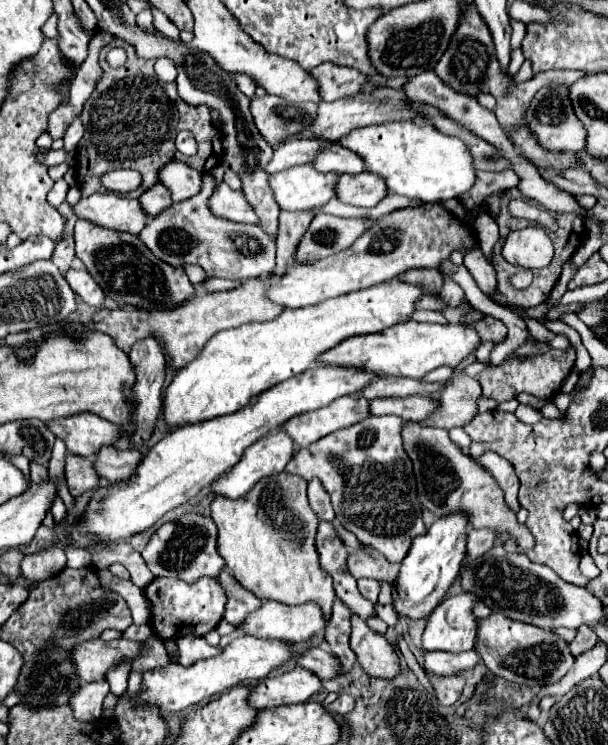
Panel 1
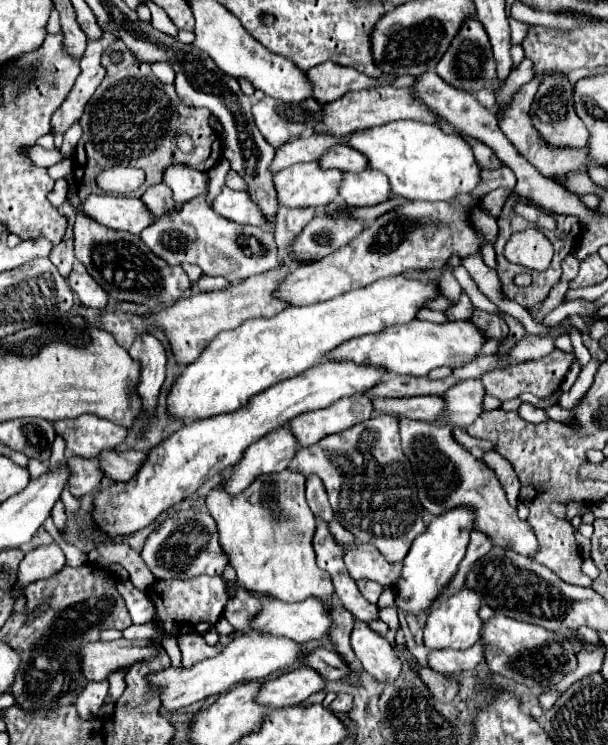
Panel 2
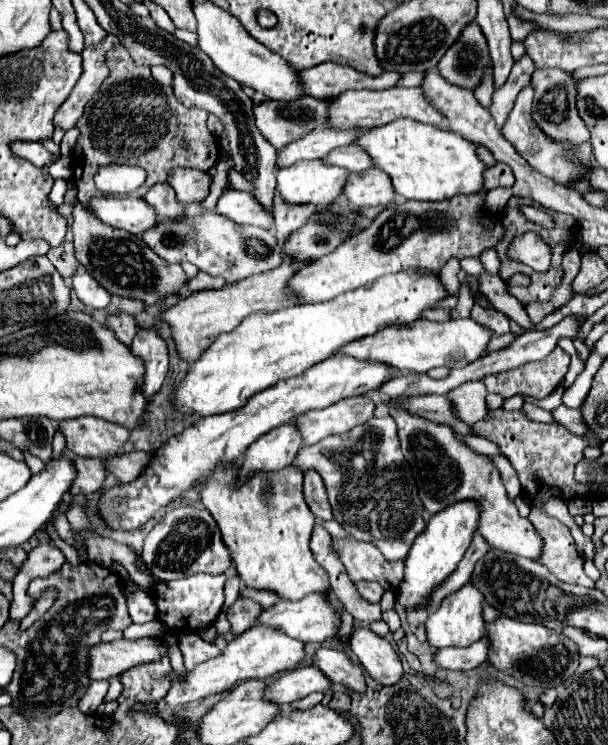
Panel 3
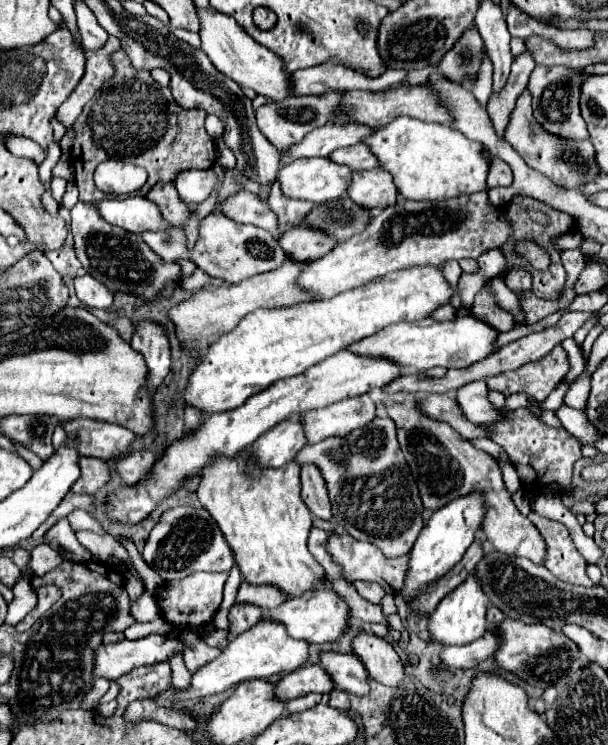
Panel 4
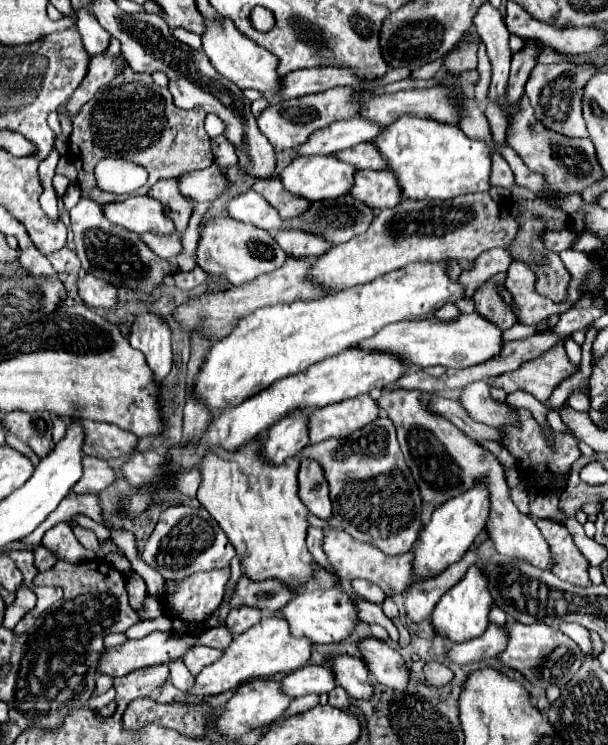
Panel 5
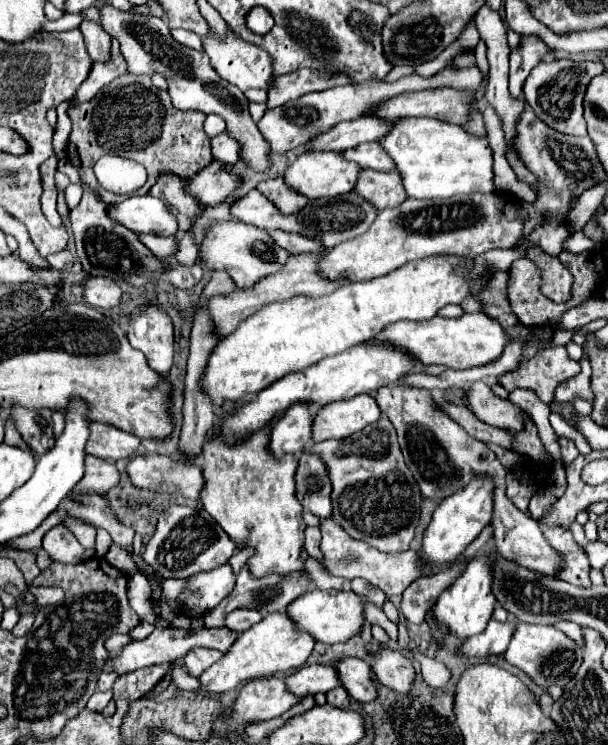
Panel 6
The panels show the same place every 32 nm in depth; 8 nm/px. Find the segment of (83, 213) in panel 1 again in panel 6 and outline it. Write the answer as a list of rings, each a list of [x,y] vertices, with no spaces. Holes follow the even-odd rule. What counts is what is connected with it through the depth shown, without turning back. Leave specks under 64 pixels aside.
[[[150,194],[128,196],[124,202],[110,206],[108,216],[136,234],[152,232],[158,236],[174,236],[178,230],[178,224],[164,202]]]

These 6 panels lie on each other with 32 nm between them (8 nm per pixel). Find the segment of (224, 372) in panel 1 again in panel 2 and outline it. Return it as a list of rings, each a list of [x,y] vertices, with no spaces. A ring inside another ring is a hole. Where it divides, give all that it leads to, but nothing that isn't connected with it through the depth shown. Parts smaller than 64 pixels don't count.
[[[400,274],[320,304],[286,308],[272,320],[246,320],[236,330],[220,332],[198,360],[188,364],[174,380],[166,398],[168,416],[176,420],[202,420],[236,412],[246,406],[254,394],[320,364],[324,356],[342,342],[414,320],[418,308],[436,296],[440,296],[440,290],[432,282]]]

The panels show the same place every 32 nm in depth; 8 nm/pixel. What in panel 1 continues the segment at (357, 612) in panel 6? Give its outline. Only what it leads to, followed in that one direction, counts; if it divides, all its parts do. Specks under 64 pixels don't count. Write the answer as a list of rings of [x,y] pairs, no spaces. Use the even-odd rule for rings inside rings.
[[[262,602],[260,608],[250,612],[244,624],[238,630],[246,636],[260,640],[284,640],[284,642],[302,642],[310,636],[320,634],[326,628],[324,616],[316,604],[304,606],[286,606],[276,602]]]

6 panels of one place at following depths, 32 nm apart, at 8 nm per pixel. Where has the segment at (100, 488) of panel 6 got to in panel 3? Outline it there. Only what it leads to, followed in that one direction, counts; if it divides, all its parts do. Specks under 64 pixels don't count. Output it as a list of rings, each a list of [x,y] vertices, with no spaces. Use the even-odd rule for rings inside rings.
[[[78,456],[72,460],[72,464],[78,472],[76,480],[72,480],[72,486],[70,486],[72,496],[86,496],[102,488],[102,482],[106,478],[106,468],[102,460],[88,460]]]

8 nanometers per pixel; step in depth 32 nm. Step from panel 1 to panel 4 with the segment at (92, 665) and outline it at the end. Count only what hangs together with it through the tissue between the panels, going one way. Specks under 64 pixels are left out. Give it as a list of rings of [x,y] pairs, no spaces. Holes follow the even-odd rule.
[[[152,634],[152,636],[140,638],[140,640],[120,640],[114,644],[102,644],[94,652],[94,676],[116,680],[122,674],[126,674],[138,666],[168,660],[172,656],[172,652],[182,652],[182,648],[184,648],[184,642],[180,638],[168,638],[168,636],[160,636],[160,634]]]

